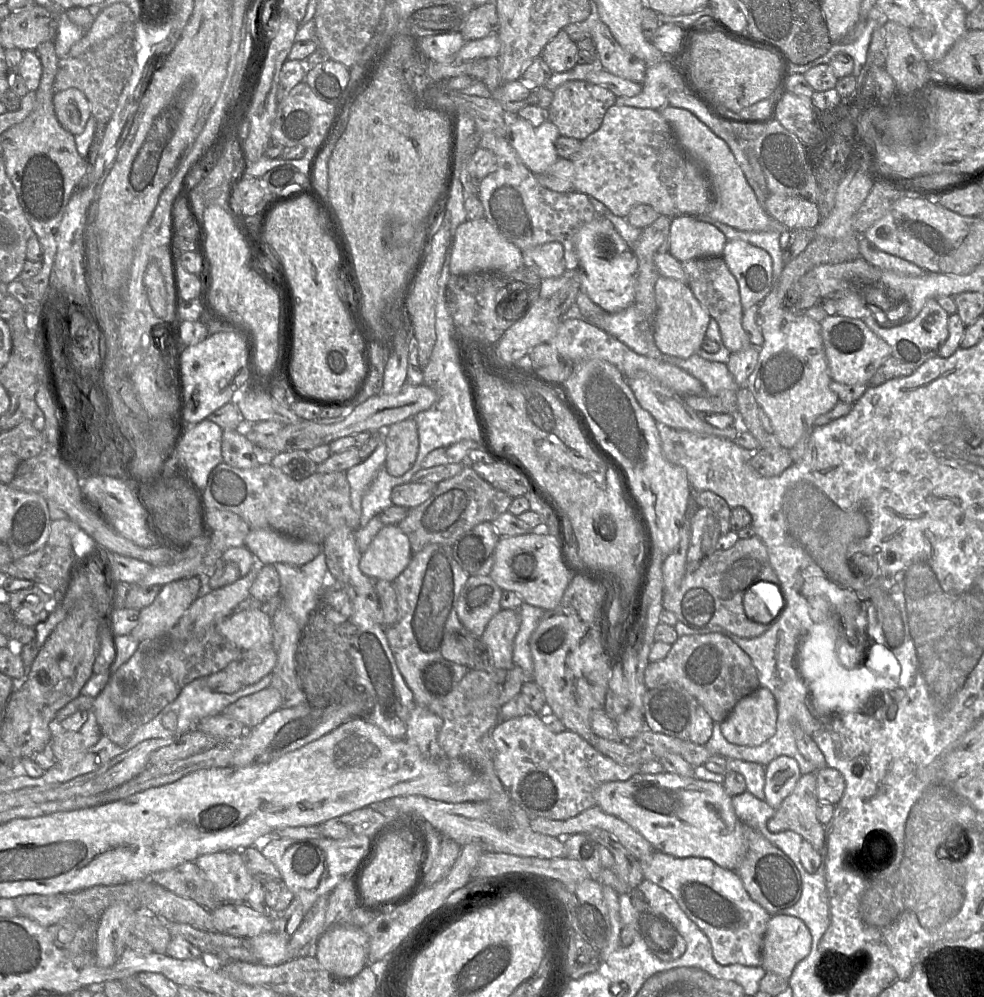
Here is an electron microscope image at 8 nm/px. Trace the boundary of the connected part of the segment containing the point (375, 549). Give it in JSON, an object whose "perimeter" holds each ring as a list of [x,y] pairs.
{"perimeter":[[[384,525],[361,554],[360,570],[372,579],[393,582],[412,557],[408,537],[397,525]]]}

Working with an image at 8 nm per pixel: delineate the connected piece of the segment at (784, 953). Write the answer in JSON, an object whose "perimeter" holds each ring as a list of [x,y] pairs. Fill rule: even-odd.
{"perimeter":[[[776,914],[767,924],[761,966],[789,980],[795,966],[809,954],[811,942],[810,931],[800,918]]]}

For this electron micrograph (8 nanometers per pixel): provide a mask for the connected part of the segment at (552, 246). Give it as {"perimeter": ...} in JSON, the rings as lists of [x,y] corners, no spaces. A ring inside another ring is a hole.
{"perimeter":[[[550,242],[521,251],[524,265],[541,278],[555,278],[565,271],[564,250],[559,242]]]}

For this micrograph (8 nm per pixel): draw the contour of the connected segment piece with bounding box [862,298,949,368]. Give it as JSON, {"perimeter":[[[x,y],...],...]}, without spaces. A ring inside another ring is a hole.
{"perimeter":[[[937,299],[927,300],[919,314],[911,321],[896,323],[895,325],[880,324],[874,315],[862,319],[866,325],[891,347],[891,356],[904,364],[918,368],[927,360],[937,357],[938,353],[948,338],[949,314],[940,306]]]}

